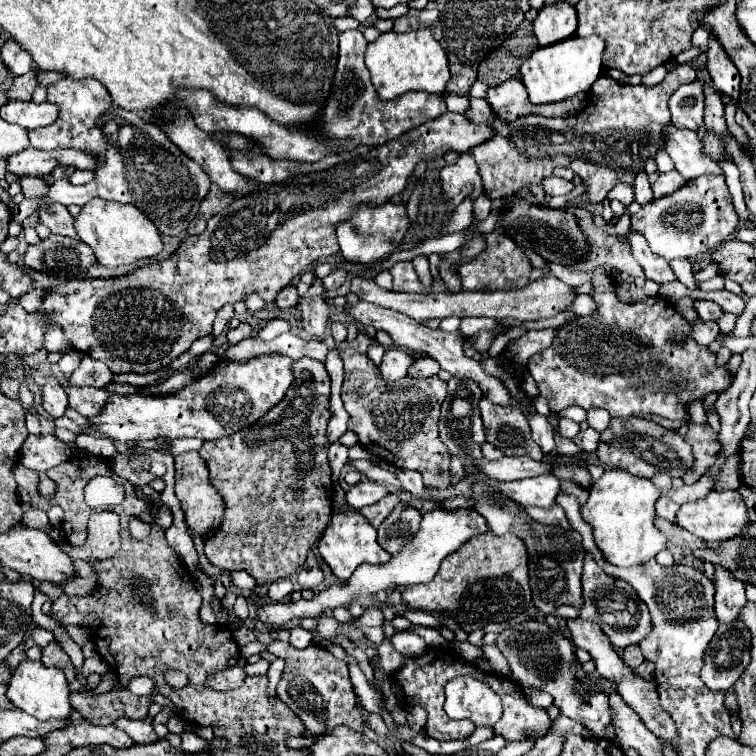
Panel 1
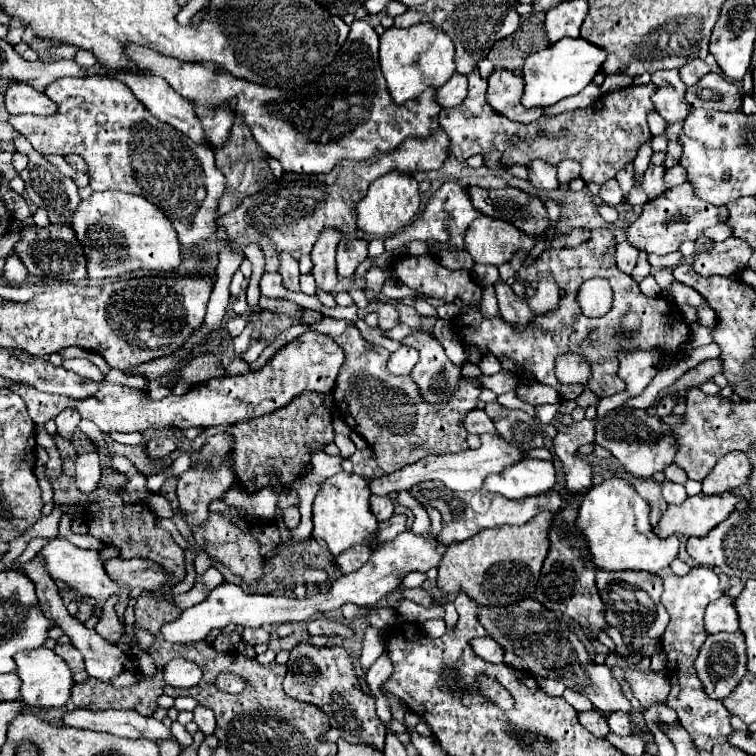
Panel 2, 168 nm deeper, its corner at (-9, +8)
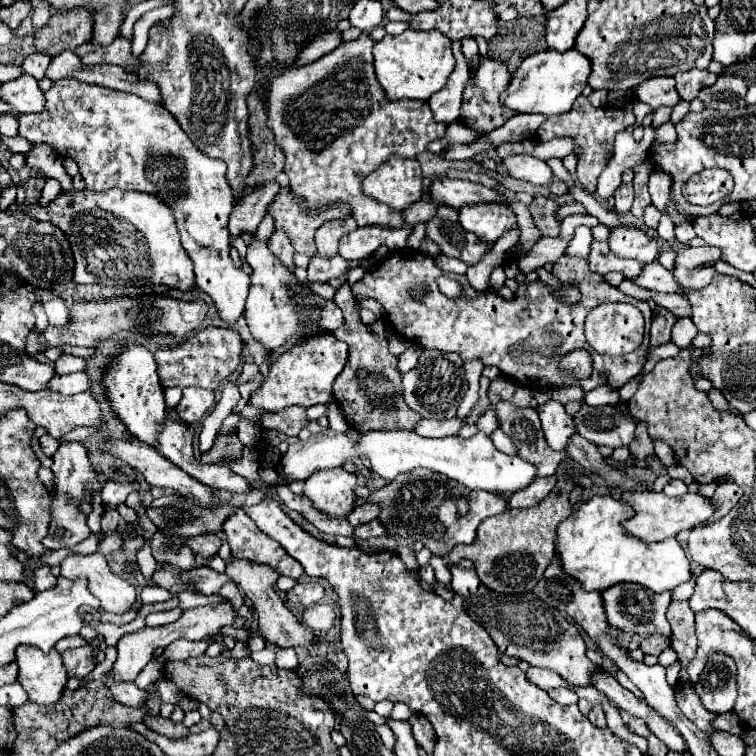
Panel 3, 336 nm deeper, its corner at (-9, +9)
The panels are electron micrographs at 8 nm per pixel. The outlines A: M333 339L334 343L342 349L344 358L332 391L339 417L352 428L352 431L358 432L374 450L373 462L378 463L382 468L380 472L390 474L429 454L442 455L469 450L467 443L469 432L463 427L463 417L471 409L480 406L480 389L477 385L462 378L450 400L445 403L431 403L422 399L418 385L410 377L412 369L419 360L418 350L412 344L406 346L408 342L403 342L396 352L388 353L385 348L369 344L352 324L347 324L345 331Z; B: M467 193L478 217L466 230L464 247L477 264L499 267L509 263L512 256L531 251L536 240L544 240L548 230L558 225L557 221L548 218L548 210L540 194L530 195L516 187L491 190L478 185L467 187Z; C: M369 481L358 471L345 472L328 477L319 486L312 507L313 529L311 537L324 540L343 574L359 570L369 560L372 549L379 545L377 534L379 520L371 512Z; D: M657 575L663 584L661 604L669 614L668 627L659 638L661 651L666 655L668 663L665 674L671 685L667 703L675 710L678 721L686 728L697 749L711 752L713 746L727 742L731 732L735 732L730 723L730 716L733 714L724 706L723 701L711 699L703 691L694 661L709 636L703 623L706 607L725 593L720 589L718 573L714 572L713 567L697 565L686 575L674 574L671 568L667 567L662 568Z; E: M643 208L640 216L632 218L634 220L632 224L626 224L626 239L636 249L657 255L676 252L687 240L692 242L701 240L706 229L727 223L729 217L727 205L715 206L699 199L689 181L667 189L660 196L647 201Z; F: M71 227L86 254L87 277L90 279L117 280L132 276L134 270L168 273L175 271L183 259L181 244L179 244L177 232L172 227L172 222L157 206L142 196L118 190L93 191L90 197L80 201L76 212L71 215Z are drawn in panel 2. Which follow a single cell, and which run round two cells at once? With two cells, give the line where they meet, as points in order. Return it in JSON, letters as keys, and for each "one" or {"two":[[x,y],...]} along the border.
{"A":{"two":[[389,353],[386,361],[387,368],[396,375],[409,375]]},"B":{"two":[[478,214],[503,219],[535,240]]},"C":{"two":[[371,549],[365,544],[356,544],[343,551],[334,559]]},"D":"one","E":"one","F":"one"}

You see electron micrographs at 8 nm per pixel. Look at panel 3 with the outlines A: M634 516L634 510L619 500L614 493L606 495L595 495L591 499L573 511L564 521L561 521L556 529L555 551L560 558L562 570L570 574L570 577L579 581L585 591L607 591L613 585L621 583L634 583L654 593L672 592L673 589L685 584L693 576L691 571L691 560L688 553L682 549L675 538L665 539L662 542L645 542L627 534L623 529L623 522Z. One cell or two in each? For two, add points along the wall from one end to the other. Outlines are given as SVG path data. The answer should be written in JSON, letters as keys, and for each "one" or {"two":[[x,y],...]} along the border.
{"A":"one"}

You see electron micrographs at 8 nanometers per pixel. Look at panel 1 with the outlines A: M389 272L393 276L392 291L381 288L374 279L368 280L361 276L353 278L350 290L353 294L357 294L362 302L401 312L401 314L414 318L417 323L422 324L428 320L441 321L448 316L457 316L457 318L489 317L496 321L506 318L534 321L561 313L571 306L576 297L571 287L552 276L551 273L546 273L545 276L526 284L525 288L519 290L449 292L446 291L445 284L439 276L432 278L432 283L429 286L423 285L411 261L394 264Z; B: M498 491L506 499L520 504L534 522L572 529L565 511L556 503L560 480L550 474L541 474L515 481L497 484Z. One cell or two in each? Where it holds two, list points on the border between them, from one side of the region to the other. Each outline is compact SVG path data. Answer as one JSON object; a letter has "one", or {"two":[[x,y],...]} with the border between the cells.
{"A":{"two":[[392,291],[413,293],[445,291]]},"B":{"two":[[556,503],[552,503],[547,507],[532,505],[523,507]]}}

